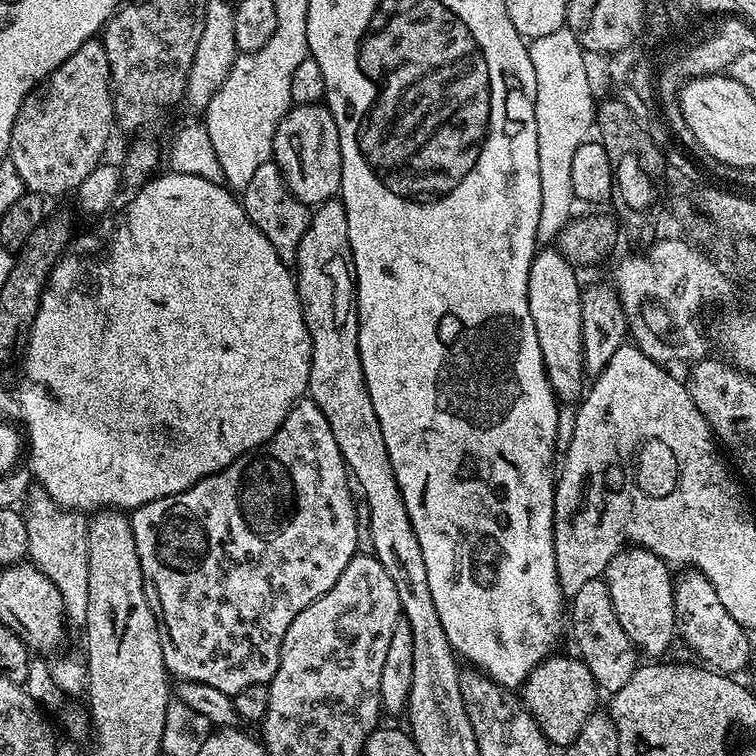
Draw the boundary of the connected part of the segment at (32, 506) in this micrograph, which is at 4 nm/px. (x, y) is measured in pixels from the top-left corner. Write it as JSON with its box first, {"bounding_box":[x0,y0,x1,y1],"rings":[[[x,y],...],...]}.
{"bounding_box":[22,486,90,629],"rings":[[[39,486],[27,489],[22,504],[22,515],[26,522],[28,539],[27,559],[58,588],[67,623],[83,629],[88,623],[90,602],[90,550],[88,549],[88,522],[85,513],[65,510]]]}

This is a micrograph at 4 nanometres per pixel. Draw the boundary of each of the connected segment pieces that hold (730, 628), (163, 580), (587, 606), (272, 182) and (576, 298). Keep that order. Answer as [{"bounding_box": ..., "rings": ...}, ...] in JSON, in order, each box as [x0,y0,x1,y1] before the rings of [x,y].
[{"bounding_box":[672,570,752,674],"rings":[[[684,570],[672,585],[674,606],[676,607],[676,630],[679,639],[684,639],[707,667],[725,674],[740,674],[752,656],[749,633],[730,614],[718,599],[718,590],[710,586],[706,574],[695,570]]]},{"bounding_box":[131,398,358,694],"rings":[[[301,398],[296,401],[290,414],[282,422],[282,426],[262,446],[258,446],[253,452],[242,454],[230,466],[226,466],[221,472],[215,472],[212,476],[207,476],[205,480],[199,480],[185,492],[154,502],[146,502],[131,513],[134,546],[138,550],[144,579],[150,585],[150,592],[154,597],[158,642],[162,642],[162,658],[173,677],[202,682],[206,686],[214,686],[214,690],[222,690],[229,694],[246,690],[246,686],[267,684],[274,678],[280,665],[282,638],[286,638],[286,630],[290,630],[290,622],[294,622],[294,618],[298,618],[298,614],[302,614],[302,610],[306,610],[310,602],[322,598],[322,594],[326,594],[326,590],[330,590],[330,586],[338,582],[342,570],[346,570],[348,563],[358,555],[356,505],[351,491],[353,492],[350,487],[350,473],[344,466],[344,459],[338,450],[338,442],[334,442],[334,430],[330,430],[330,422],[326,422],[326,414],[318,410],[318,406],[311,398]]]},{"bounding_box":[570,578,638,694],"rings":[[[603,578],[585,582],[578,594],[570,597],[570,620],[572,616],[572,640],[576,643],[575,655],[583,660],[601,693],[611,694],[622,690],[638,667],[638,649],[626,638],[622,622],[610,602],[610,590]]]},{"bounding_box":[242,162,312,265],"rings":[[[274,162],[258,166],[258,171],[250,177],[250,183],[242,190],[242,203],[250,222],[254,222],[254,226],[258,226],[258,230],[262,230],[262,234],[266,234],[266,238],[269,240],[270,246],[274,246],[278,258],[282,258],[282,262],[286,265],[295,265],[298,242],[302,242],[302,234],[306,234],[306,230],[310,226],[312,212],[309,205],[298,202],[290,194],[286,182]]]},{"bounding_box":[528,246,586,402],"rings":[[[544,246],[532,257],[528,275],[530,318],[534,318],[534,330],[538,330],[538,346],[542,346],[542,362],[548,381],[560,402],[579,401],[586,391],[582,356],[582,283],[576,272],[574,265],[560,253],[559,247]]]}]

